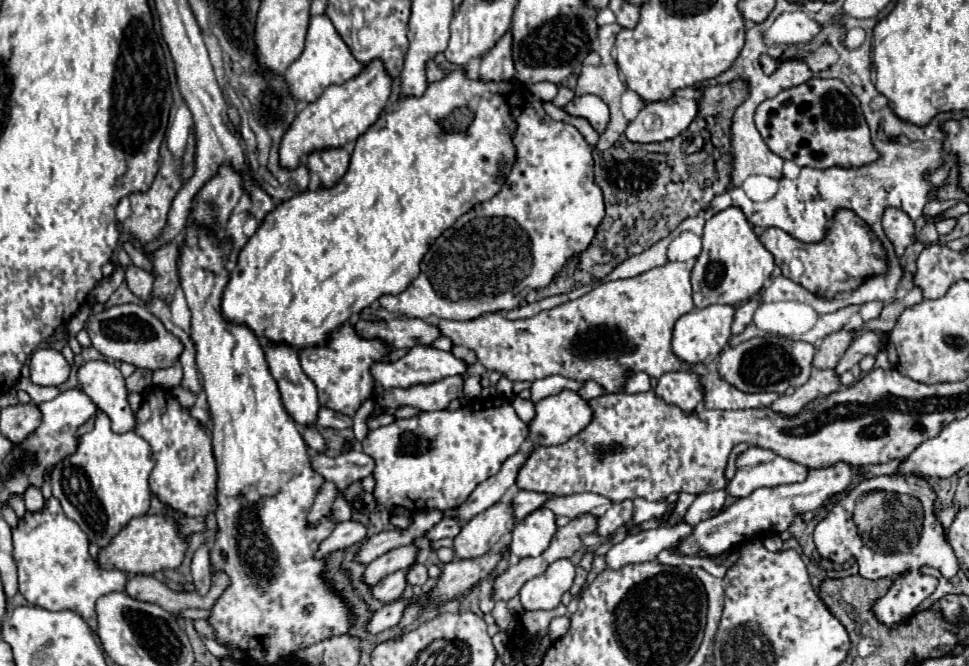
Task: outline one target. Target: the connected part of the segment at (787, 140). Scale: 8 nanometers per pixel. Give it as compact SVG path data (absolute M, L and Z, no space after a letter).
M810 78L800 86L782 90L778 96L764 100L754 118L768 148L782 160L796 162L800 168L860 168L880 158L872 144L860 100L836 78Z

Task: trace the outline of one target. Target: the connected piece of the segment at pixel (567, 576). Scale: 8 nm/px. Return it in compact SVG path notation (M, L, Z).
M556 560L542 576L528 580L520 588L524 610L552 610L560 604L562 594L574 584L574 564L570 560Z

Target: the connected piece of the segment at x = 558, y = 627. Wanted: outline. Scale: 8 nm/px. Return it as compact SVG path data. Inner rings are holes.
M562 616L562 618L554 618L550 622L550 640L558 640L560 636L564 636L564 632L568 632L568 624L570 624L570 618L568 616Z

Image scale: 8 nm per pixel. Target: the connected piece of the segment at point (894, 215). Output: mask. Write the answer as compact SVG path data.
M886 208L884 216L882 216L882 226L886 236L890 238L890 242L896 248L896 254L902 256L906 246L912 244L914 240L914 222L910 220L910 216L906 212L900 212L898 208Z

